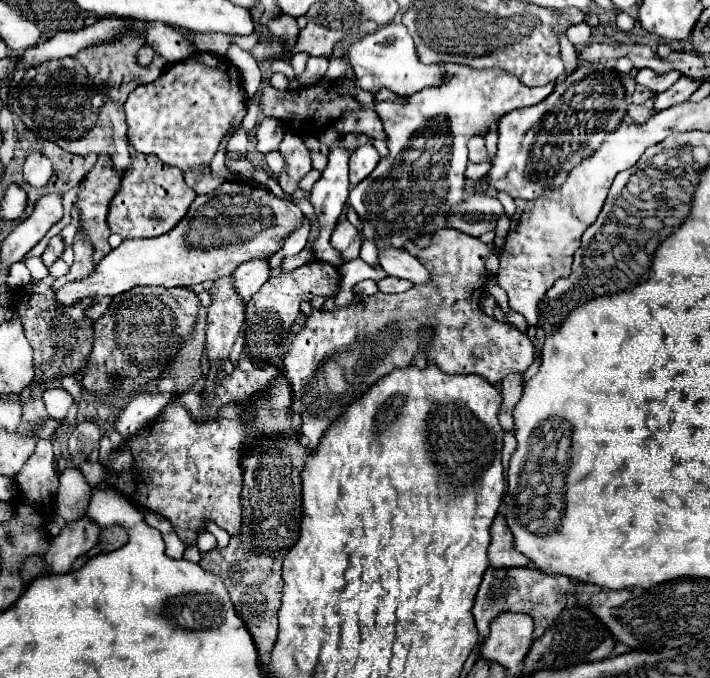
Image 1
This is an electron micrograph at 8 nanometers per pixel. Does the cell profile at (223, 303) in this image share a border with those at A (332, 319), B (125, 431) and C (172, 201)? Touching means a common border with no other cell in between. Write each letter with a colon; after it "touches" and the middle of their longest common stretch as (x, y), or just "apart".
A: apart
B: apart
C: apart

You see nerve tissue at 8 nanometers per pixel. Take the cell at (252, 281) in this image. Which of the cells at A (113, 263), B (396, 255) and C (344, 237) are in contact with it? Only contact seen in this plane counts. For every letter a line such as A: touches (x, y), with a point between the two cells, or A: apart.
A: touches (248, 261)
B: apart
C: apart

